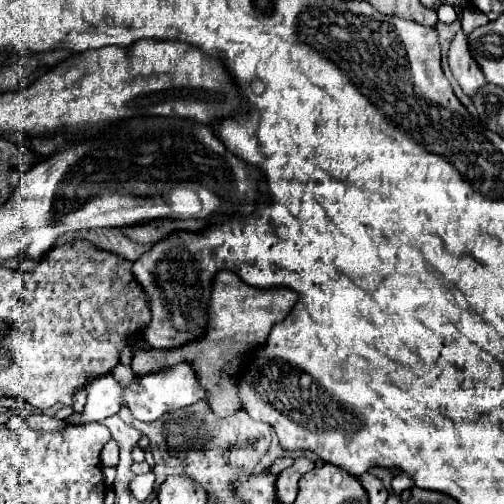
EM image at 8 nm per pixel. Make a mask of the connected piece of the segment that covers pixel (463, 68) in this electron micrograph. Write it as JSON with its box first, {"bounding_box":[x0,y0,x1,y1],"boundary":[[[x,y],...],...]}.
{"bounding_box":[448,31,486,97],"boundary":[[[462,31],[456,35],[456,39],[450,45],[448,63],[450,63],[452,75],[456,77],[458,85],[462,87],[462,91],[468,97],[474,97],[482,89],[482,85],[486,85],[486,79],[484,79],[480,67],[476,65],[476,61],[472,59],[472,55],[468,51],[468,41]]]}

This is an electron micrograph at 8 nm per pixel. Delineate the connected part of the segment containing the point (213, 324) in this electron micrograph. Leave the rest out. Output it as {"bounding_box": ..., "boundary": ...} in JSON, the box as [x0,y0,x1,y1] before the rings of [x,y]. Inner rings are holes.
{"bounding_box":[132,271,298,415],"boundary":[[[218,271],[214,279],[214,293],[210,299],[210,331],[206,337],[198,343],[190,343],[182,349],[174,351],[148,351],[138,349],[132,353],[132,371],[136,375],[144,375],[148,371],[156,371],[160,367],[170,367],[174,363],[180,363],[182,359],[190,359],[202,377],[202,385],[210,391],[210,397],[206,399],[216,415],[232,415],[234,411],[242,409],[238,403],[236,391],[234,391],[234,375],[240,373],[244,365],[244,355],[250,353],[256,345],[260,345],[266,335],[270,333],[270,327],[274,323],[280,323],[286,313],[294,307],[298,295],[290,289],[260,289],[244,283],[236,273],[232,271]]]}

